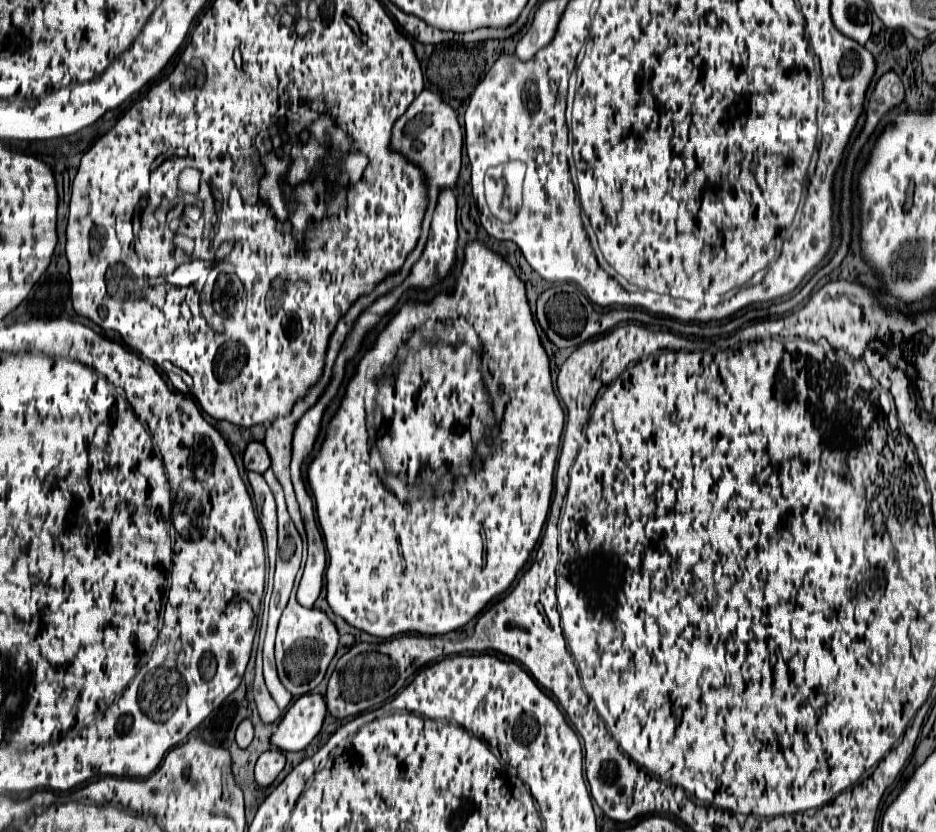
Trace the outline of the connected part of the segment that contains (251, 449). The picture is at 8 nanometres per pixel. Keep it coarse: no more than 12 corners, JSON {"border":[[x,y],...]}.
{"border":[[252,441],[246,447],[244,467],[264,473],[270,455],[264,443]]}

